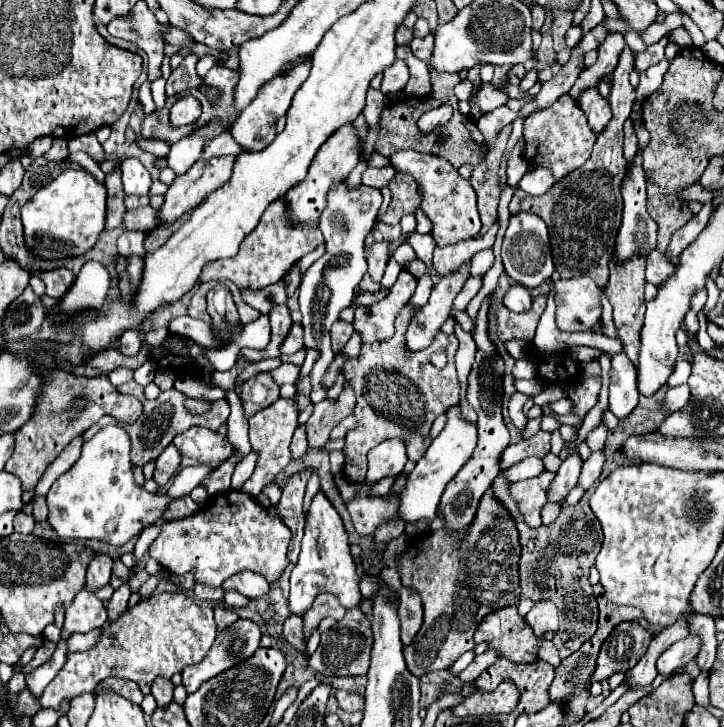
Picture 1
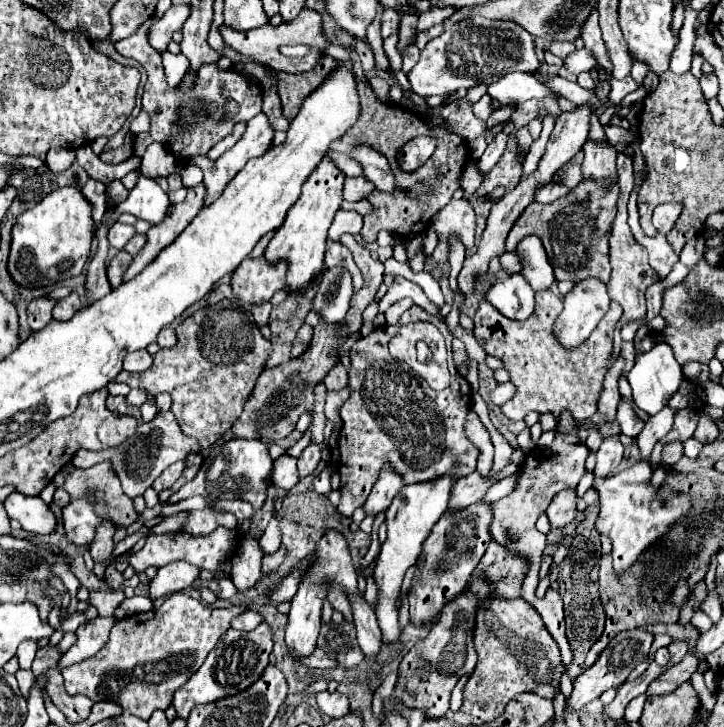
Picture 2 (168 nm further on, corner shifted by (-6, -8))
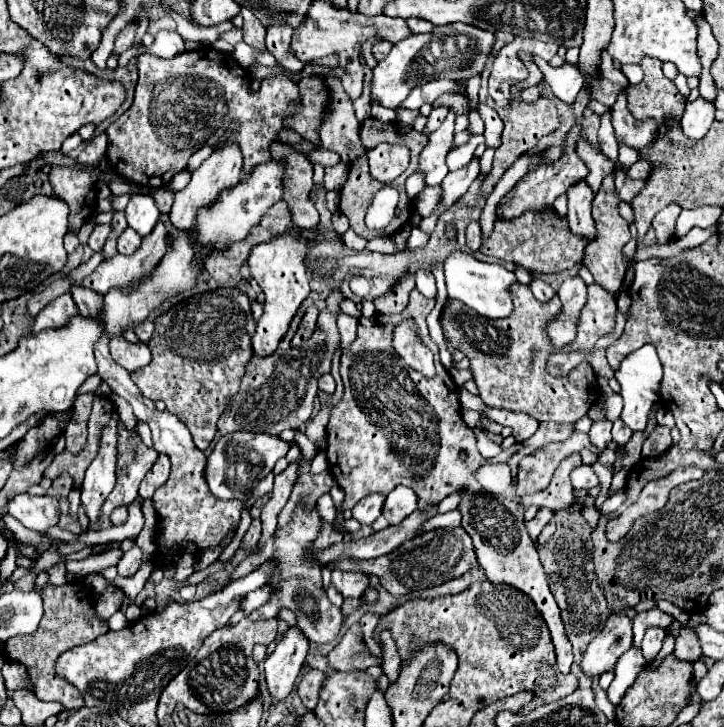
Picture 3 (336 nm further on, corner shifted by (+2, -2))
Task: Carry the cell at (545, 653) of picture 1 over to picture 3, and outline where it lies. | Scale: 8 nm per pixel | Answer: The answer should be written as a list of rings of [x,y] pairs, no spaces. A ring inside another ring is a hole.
[[[683,627],[679,631],[673,655],[683,661],[691,661],[691,663],[701,655],[701,645],[699,645],[699,637],[697,637],[695,627]]]

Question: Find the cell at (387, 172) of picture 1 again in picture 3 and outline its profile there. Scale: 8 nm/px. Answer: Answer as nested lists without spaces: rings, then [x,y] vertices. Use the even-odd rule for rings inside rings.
[[[339,161],[333,167],[325,167],[325,177],[323,177],[325,189],[327,191],[339,191],[341,185],[345,183],[347,175],[349,175],[349,167],[343,161]]]

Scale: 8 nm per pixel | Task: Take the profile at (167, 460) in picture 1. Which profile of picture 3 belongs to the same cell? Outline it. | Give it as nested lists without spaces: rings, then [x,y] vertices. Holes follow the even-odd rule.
[[[159,455],[159,457],[157,457],[157,463],[151,467],[151,471],[145,475],[145,479],[143,479],[141,487],[139,487],[139,495],[141,495],[143,499],[151,499],[153,493],[167,481],[167,477],[169,477],[169,467],[171,467],[169,457],[167,457],[167,455]]]

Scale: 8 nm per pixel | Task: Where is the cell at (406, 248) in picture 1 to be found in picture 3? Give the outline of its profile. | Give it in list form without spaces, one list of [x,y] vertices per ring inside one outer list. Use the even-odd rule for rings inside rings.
[[[377,237],[368,242],[365,250],[374,251],[384,254],[396,253],[395,243],[392,238],[389,237]]]

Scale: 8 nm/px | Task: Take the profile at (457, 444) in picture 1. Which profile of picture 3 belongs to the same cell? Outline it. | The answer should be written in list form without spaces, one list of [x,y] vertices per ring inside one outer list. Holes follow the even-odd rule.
[[[403,485],[395,487],[387,497],[383,505],[383,515],[391,525],[399,525],[405,517],[409,517],[417,509],[417,495],[413,489],[407,489]]]

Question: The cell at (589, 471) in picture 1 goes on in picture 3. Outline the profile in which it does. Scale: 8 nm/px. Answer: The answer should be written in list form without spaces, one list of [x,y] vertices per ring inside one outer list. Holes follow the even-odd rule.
[[[595,421],[589,431],[589,437],[591,443],[603,451],[605,445],[611,441],[611,421]]]

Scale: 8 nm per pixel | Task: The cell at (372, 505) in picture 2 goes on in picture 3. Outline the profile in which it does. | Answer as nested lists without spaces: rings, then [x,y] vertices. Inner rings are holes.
[[[379,493],[361,499],[361,501],[351,509],[353,519],[357,519],[361,525],[371,525],[371,523],[381,515],[383,501],[385,501],[385,497],[379,495]]]

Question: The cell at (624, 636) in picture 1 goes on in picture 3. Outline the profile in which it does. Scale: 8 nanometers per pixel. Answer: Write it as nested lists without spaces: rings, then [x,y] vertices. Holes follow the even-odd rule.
[[[613,613],[607,619],[605,629],[589,643],[581,669],[589,677],[601,675],[615,667],[617,659],[629,651],[633,645],[633,633],[631,633],[631,619],[621,613]]]

